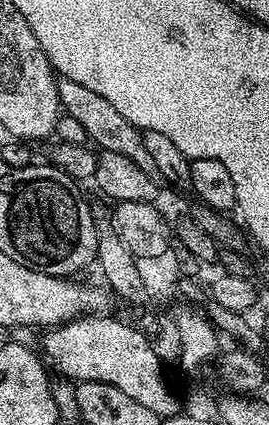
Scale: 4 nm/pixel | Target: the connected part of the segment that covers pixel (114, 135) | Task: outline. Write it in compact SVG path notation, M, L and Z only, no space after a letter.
M63 76L58 80L58 102L65 115L78 119L80 126L84 126L87 137L91 141L95 140L93 143L101 151L124 154L124 158L136 162L136 166L140 166L140 170L144 170L148 178L162 180L160 170L156 170L156 161L144 147L142 132L132 122L128 122L128 118L124 118L124 114L120 114L120 110L116 110L116 106L112 106L108 98L104 98L104 94L96 94L96 90L88 90L88 86L80 82L72 82L72 78Z

